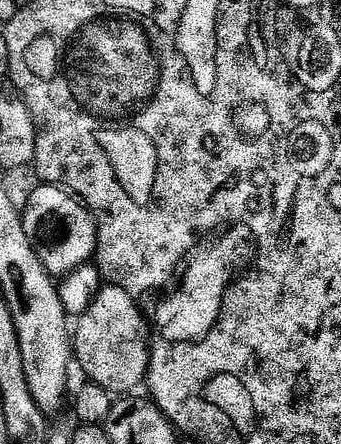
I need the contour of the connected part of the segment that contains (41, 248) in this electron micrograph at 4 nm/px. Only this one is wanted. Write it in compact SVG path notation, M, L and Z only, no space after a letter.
M38 185L30 195L30 208L22 211L24 233L28 233L28 241L32 249L40 257L46 272L52 277L61 277L76 269L87 266L95 258L98 250L98 224L95 223L89 207L81 199L70 194L62 185Z

